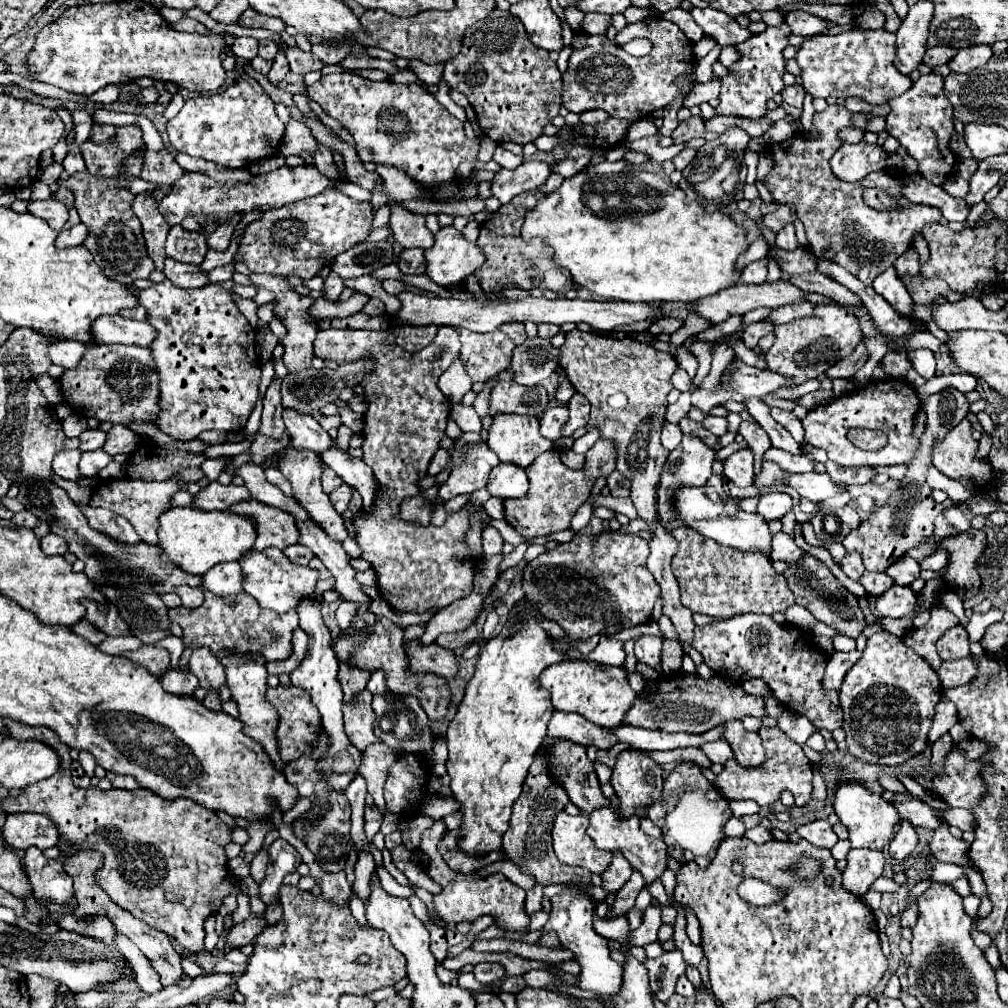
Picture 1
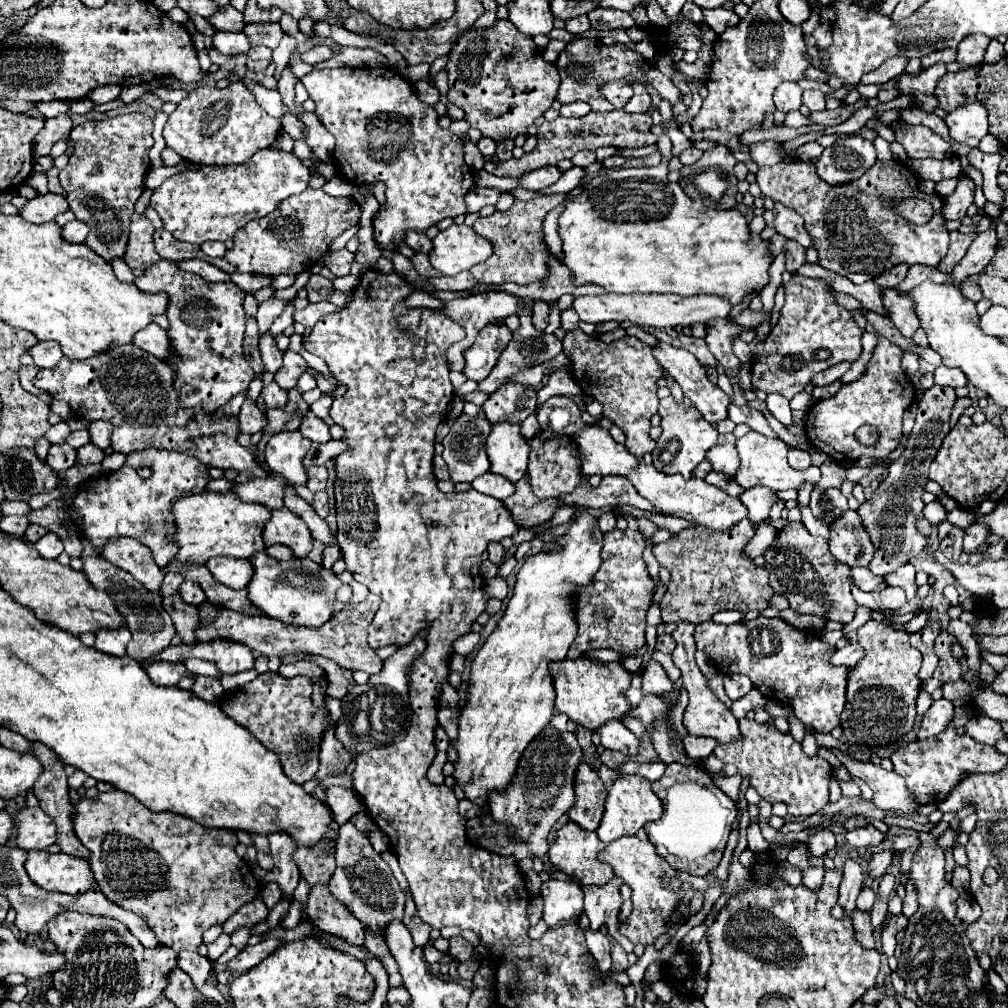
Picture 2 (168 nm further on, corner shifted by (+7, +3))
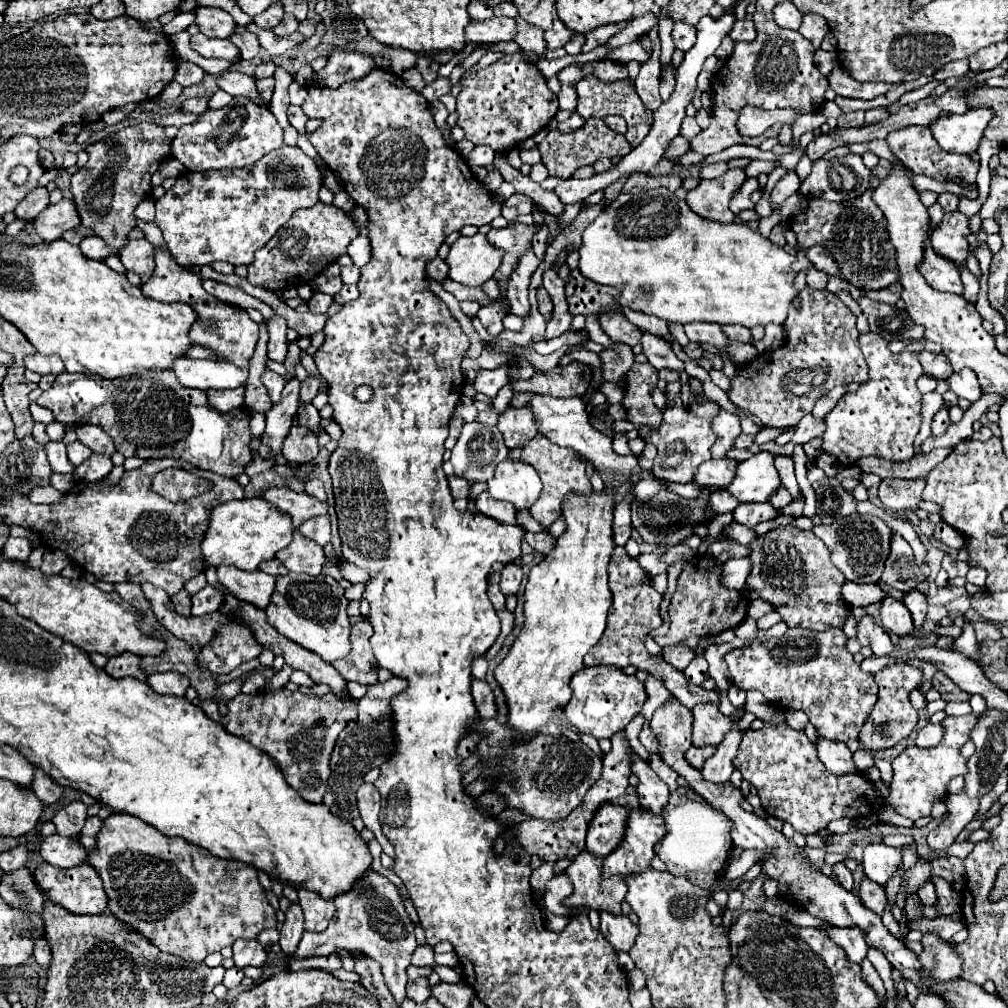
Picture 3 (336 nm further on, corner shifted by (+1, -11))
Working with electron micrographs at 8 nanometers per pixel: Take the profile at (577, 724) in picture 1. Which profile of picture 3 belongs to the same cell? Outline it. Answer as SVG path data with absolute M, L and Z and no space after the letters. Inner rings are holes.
M632 754L632 772L640 778L640 790L638 790L640 808L652 814L660 814L668 804L668 796L670 796L668 786L636 754Z

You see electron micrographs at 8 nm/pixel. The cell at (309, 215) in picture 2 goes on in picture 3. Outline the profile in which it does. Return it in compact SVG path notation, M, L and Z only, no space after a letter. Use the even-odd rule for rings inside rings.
M318 202L312 208L300 208L292 214L288 224L284 224L278 234L256 252L256 262L248 266L248 282L254 286L268 288L272 292L282 292L286 288L298 288L308 284L312 278L324 272L338 256L346 254L348 244L358 236L358 230L348 214L336 206Z

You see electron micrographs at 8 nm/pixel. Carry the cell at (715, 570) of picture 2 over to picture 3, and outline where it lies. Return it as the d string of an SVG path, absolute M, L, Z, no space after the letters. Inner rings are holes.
M696 554L690 562L684 564L678 576L676 592L668 606L670 630L666 636L658 638L662 646L678 644L690 636L704 638L704 636L720 634L724 630L736 628L746 618L746 610L748 610L746 596L742 592L726 590L720 584L720 572L722 572L722 564L718 564L710 554Z

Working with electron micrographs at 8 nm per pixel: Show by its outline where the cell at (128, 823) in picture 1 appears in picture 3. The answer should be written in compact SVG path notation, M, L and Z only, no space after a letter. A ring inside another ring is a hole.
M110 814L98 834L98 850L88 862L98 870L104 890L110 898L108 908L116 918L140 930L152 944L168 954L176 954L188 962L202 962L208 954L232 946L238 938L252 940L266 928L276 928L276 912L266 900L266 892L258 882L258 872L242 862L224 862L208 850L188 844L184 838L170 838L130 814Z

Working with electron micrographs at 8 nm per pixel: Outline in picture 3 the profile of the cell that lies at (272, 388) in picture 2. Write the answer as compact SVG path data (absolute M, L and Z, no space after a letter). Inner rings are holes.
M266 368L266 370L262 372L260 380L262 380L262 384L266 386L270 400L276 404L276 402L280 400L280 392L282 392L284 384L288 382L288 378L284 378L284 376L280 376L280 374L276 374L276 372L272 372L272 370Z

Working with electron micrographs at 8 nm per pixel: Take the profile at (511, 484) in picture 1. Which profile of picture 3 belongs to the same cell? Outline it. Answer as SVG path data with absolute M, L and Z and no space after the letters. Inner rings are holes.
M482 492L476 498L476 508L478 508L480 514L484 514L488 518L494 518L496 522L516 524L516 508L514 506L508 506L508 502L494 500L488 492Z

